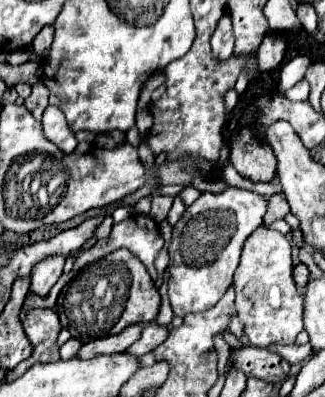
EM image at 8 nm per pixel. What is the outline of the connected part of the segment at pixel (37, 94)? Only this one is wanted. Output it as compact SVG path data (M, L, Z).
M40 80L32 85L30 98L24 102L24 106L28 108L28 112L30 112L36 120L40 120L40 118L42 118L42 112L44 112L44 108L46 108L46 104L48 104L48 98L49 90L43 81Z

